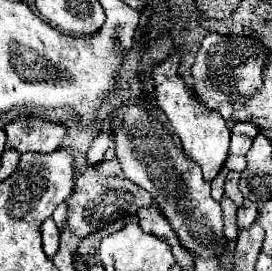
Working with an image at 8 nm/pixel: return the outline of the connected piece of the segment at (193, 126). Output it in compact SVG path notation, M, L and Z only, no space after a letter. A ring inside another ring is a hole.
M167 59L159 67L153 67L153 81L155 81L155 103L167 115L171 123L171 131L181 139L183 151L203 169L203 179L211 183L217 173L223 169L225 159L229 155L229 139L231 131L225 125L225 119L217 111L205 109L193 91L183 83L177 75L179 59Z

